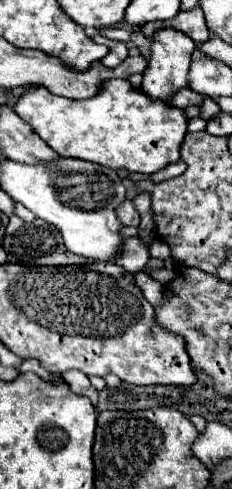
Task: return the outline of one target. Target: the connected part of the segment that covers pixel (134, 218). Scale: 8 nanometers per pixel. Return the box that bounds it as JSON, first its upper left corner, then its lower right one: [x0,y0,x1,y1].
[118,199,140,225]

